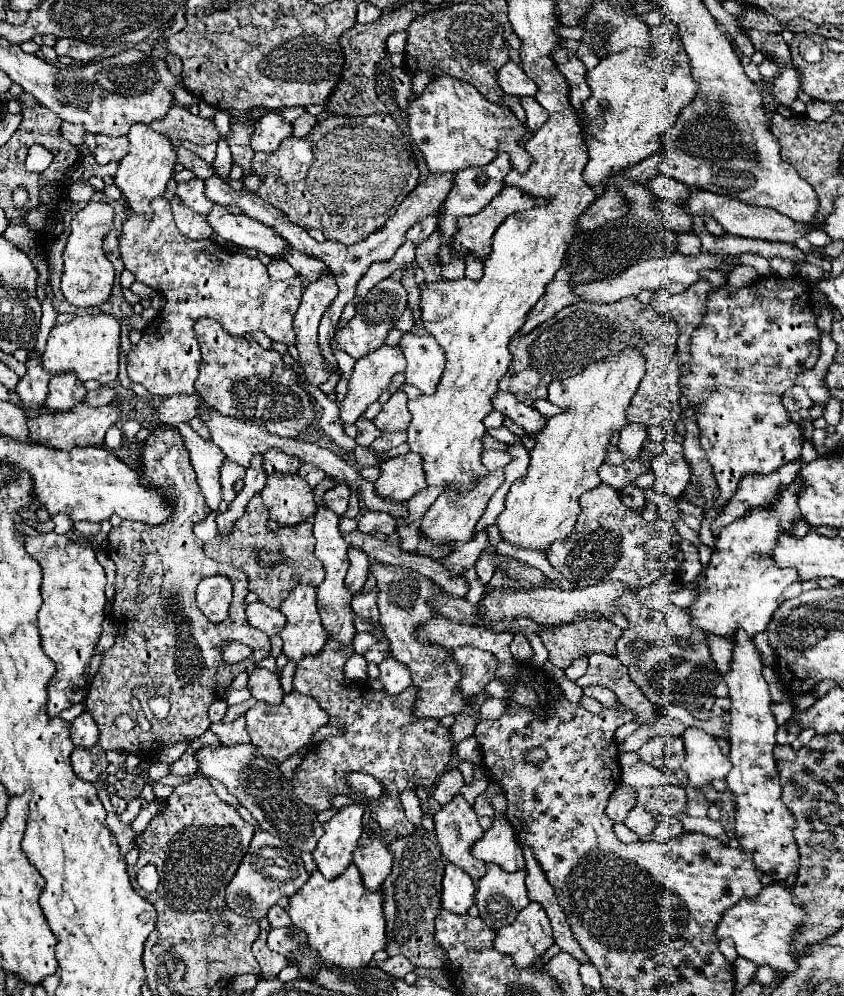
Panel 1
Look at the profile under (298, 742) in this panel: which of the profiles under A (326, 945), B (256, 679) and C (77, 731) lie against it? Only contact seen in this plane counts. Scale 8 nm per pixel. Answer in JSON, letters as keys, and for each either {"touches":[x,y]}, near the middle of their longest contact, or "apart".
{"A":"apart","B":{"touches":[271,704]},"C":"apart"}

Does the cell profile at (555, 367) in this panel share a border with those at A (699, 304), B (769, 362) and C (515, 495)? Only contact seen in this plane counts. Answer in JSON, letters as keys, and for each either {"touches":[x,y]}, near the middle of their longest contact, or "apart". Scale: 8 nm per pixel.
{"A":{"touches":[677,330]},"B":{"touches":[678,385]},"C":{"touches":[604,359]}}

